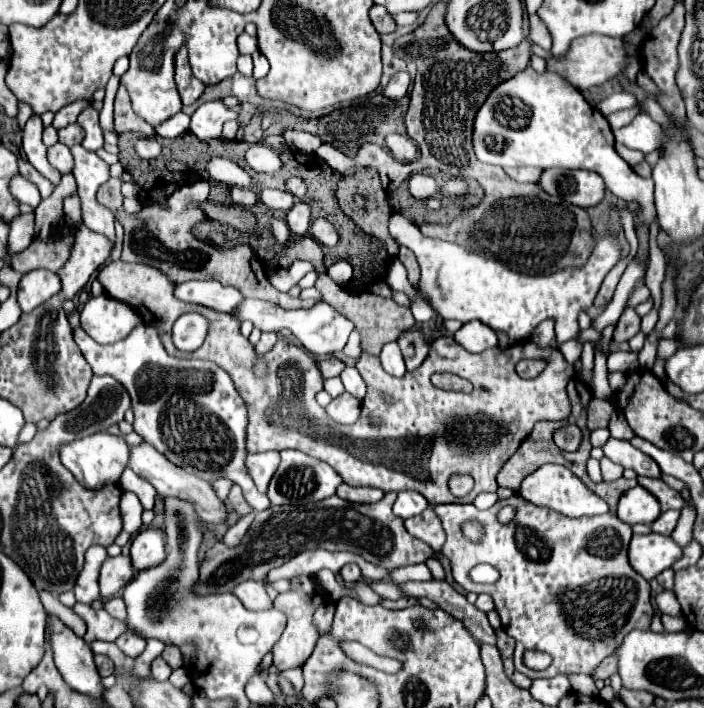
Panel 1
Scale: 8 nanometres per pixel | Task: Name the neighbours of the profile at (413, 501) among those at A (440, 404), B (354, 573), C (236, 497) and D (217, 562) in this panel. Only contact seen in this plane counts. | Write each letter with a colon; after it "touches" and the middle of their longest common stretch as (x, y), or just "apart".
A: touches (416, 491)
B: apart
C: apart
D: touches (392, 508)

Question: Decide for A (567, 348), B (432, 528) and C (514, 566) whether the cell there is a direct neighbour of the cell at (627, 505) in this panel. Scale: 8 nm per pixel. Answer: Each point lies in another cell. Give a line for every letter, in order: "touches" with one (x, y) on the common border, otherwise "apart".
A: apart
B: apart
C: touches (623, 521)

